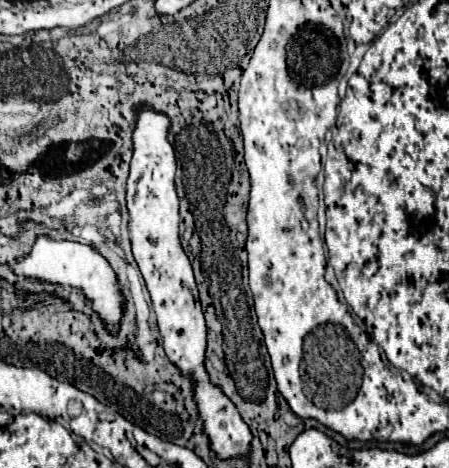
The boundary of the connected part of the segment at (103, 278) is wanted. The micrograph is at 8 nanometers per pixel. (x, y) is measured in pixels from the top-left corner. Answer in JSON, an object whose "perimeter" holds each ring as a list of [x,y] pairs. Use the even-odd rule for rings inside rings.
{"perimeter":[[[37,238],[31,254],[22,261],[13,264],[15,274],[36,278],[53,284],[69,284],[79,286],[85,296],[93,302],[95,312],[103,318],[109,332],[117,332],[117,322],[121,316],[121,304],[123,296],[117,284],[117,276],[111,270],[109,262],[95,252],[91,246],[81,246],[77,242],[65,242],[65,240],[49,240],[49,238]]]}

